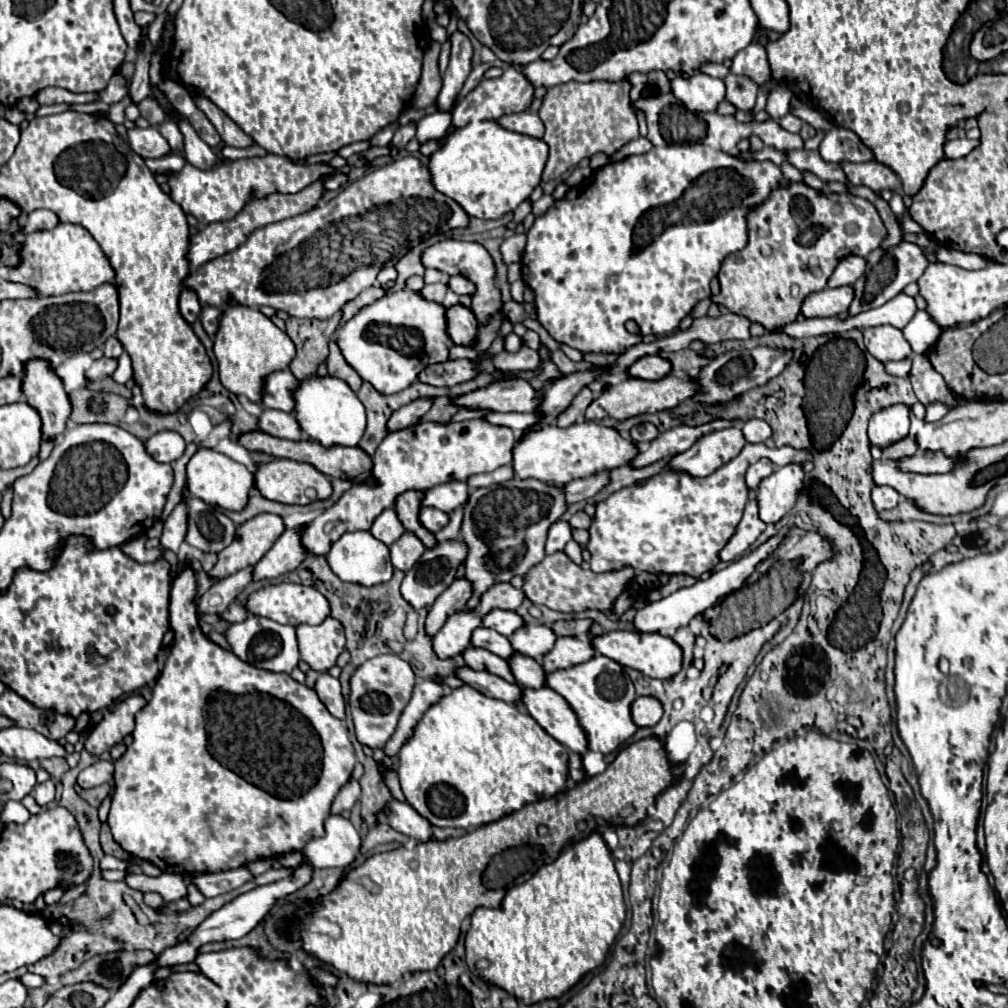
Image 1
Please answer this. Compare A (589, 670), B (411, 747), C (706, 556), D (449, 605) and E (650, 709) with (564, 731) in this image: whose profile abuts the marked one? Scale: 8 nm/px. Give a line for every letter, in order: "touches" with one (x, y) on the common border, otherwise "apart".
A: touches (572, 711)
B: touches (544, 729)
C: apart
D: apart
E: apart

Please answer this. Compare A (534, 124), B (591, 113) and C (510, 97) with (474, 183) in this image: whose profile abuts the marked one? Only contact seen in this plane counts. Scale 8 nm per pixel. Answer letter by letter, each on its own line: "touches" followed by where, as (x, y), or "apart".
A: touches (517, 131)
B: touches (547, 157)
C: touches (474, 120)

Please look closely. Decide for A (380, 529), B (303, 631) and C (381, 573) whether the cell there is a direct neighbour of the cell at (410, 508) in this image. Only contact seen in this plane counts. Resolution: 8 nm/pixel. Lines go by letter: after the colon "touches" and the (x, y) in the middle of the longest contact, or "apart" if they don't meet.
A: touches (399, 519)
B: apart
C: apart

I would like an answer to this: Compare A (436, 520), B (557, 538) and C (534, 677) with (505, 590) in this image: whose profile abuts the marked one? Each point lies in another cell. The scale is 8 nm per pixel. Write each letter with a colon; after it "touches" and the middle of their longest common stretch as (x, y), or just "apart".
A: apart
B: apart
C: apart

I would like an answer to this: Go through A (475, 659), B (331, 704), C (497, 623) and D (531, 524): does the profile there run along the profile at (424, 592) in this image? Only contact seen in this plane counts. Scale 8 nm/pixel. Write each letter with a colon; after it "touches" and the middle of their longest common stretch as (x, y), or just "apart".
A: apart
B: apart
C: apart
D: touches (467, 548)

